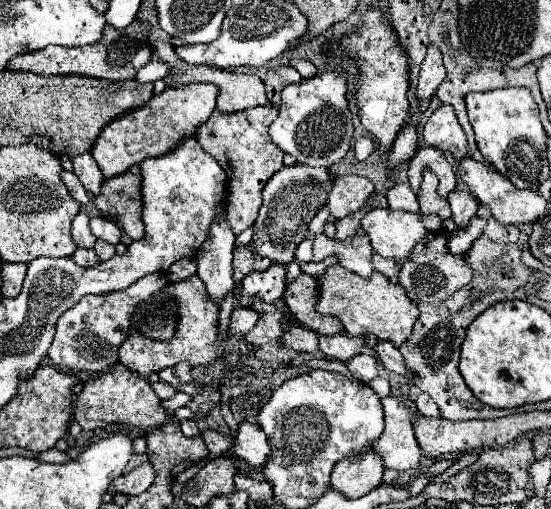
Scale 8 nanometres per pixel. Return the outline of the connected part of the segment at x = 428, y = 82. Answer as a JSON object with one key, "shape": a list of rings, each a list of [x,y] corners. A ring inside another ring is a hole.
{"shape":[[[430,47],[420,69],[420,83],[418,83],[418,93],[416,93],[420,101],[420,113],[426,113],[434,97],[434,91],[444,81],[444,77],[446,77],[446,69],[442,65],[442,55],[436,47]]]}

